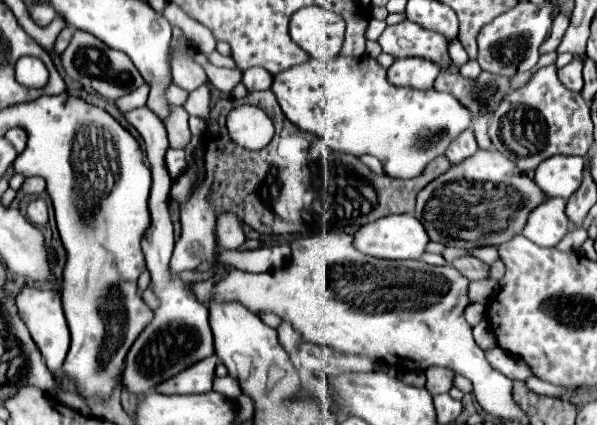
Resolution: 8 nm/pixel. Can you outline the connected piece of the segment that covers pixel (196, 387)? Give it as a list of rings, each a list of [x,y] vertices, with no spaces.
[[[215,356],[203,358],[199,364],[193,364],[179,372],[177,376],[171,376],[169,380],[163,380],[157,384],[159,394],[205,394],[213,386],[215,376]]]

